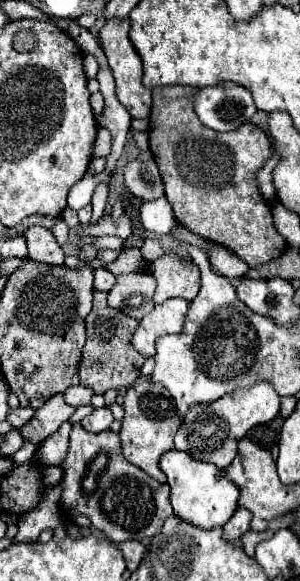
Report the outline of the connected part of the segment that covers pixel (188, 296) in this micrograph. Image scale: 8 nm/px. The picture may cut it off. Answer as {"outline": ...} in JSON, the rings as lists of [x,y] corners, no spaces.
{"outline":[[[166,253],[148,265],[148,273],[156,277],[154,303],[162,303],[172,297],[192,301],[200,289],[200,271],[196,265],[180,265],[176,257]]]}

